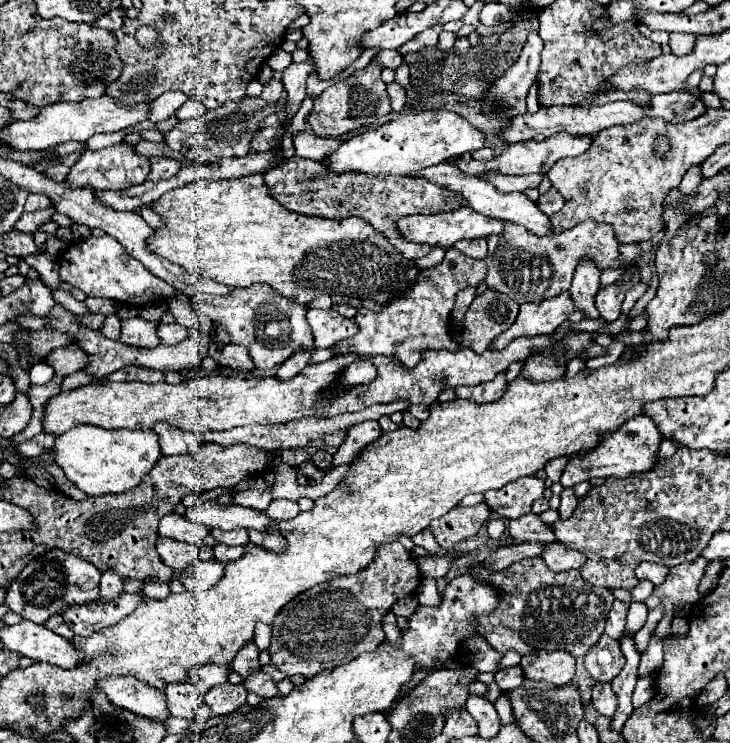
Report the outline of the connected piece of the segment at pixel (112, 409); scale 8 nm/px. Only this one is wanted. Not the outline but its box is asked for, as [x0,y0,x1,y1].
[44,335,556,437]

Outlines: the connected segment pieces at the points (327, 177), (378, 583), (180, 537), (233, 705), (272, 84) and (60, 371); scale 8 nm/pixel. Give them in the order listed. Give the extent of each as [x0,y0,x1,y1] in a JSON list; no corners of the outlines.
[[266,159,464,259],[270,543,422,679],[158,513,210,545],[206,685,246,715],[260,79,284,101],[46,343,88,377]]

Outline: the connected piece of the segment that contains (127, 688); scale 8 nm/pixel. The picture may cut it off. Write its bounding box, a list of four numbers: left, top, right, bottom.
[100,677,170,721]

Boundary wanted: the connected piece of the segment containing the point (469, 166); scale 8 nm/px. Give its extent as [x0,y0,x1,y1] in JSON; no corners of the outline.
[458,133,592,175]

